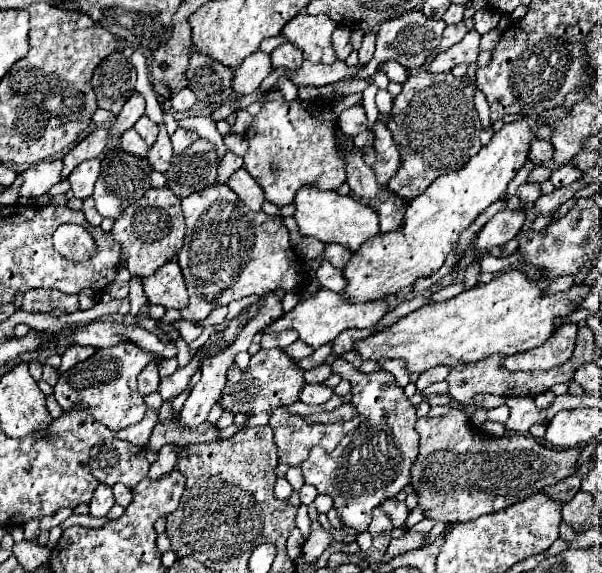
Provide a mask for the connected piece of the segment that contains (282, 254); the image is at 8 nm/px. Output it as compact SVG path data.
M215 183L185 197L183 215L187 233L181 249L181 271L191 297L189 307L181 311L183 319L201 321L213 309L229 305L235 299L275 289L291 291L305 287L307 273L303 273L299 259L293 257L289 231L283 219L263 211L253 213L227 185Z

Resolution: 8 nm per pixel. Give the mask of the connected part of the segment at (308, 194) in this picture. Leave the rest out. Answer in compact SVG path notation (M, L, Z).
M303 187L295 197L295 221L299 225L301 235L315 237L323 243L339 243L353 253L359 247L379 233L379 215L365 203L353 199L351 195L339 195L337 191L321 191L315 187Z

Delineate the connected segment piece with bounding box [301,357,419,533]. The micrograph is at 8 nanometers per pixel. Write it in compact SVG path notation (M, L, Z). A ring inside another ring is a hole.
M341 357L333 361L331 369L339 373L341 379L351 381L351 403L365 421L359 425L357 435L347 433L333 453L327 453L323 447L313 447L301 469L305 483L333 497L341 525L363 533L371 523L371 511L383 501L397 497L397 493L411 483L411 465L419 455L419 435L415 431L417 415L415 405L411 405L403 389L395 385L395 377L389 371L361 373ZM379 427L387 427L385 435L375 433Z

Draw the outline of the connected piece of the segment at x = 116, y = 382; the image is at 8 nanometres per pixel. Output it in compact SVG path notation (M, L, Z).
M123 341L117 347L97 349L97 353L91 359L61 373L55 385L55 399L63 407L63 411L71 411L73 405L89 409L91 415L99 423L107 425L111 431L135 425L143 419L147 411L147 405L143 403L143 397L139 397L137 391L137 375L153 359L155 357L151 353L143 353L137 345L131 345L127 341Z

